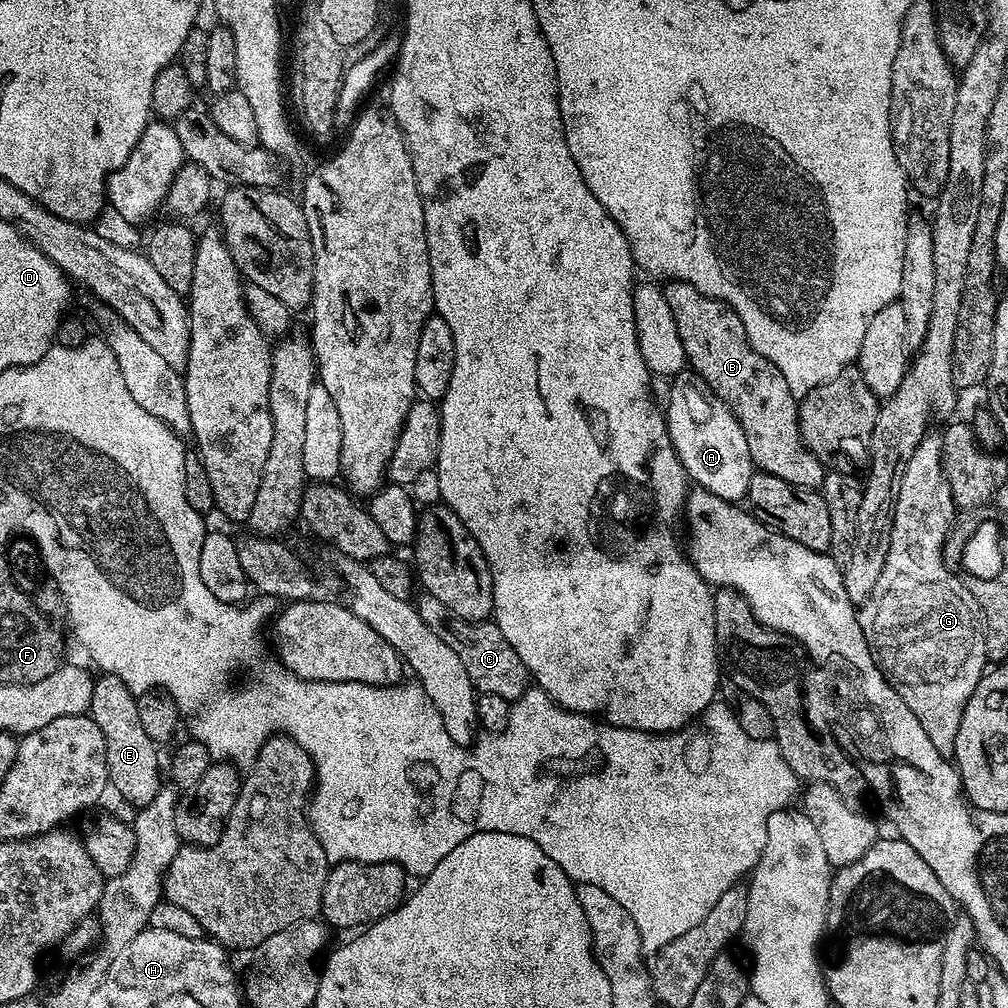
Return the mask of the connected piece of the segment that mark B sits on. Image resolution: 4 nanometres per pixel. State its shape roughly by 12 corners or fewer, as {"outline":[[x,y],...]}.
{"outline":[[663,285],[687,367],[722,398],[753,465],[819,489],[798,398],[742,318]]}

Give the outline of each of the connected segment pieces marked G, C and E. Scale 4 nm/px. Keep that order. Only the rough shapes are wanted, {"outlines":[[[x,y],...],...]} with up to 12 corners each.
{"outlines":[[[943,439],[902,474],[886,566],[858,612],[941,756],[990,664],[944,565]],[[427,594],[422,622],[477,693],[519,700],[528,668],[495,622],[454,618]],[[100,674],[88,712],[106,738],[108,783],[134,806],[162,787],[137,693]]]}

